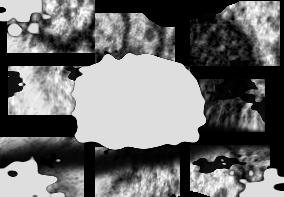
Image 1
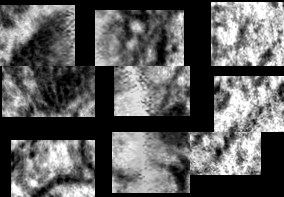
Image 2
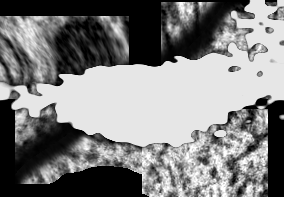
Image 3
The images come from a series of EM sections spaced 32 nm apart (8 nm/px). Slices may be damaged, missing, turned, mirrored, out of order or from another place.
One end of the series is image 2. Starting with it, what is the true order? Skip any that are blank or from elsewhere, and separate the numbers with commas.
2, 3, 1

